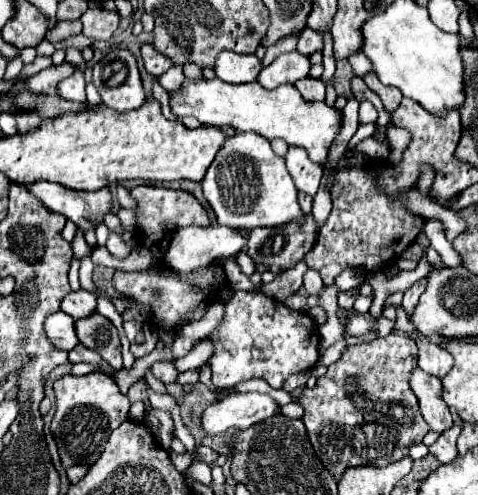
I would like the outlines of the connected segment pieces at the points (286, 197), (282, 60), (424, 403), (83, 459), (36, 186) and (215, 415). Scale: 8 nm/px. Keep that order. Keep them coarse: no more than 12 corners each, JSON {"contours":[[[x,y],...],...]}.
{"contours":[[[261,134],[229,138],[201,184],[221,226],[307,218]],[[287,52],[261,70],[257,82],[269,90],[307,78],[311,60]],[[421,368],[411,374],[411,388],[431,432],[453,426],[441,398],[441,380]],[[101,372],[53,384],[65,468],[93,464],[129,398]],[[33,182],[49,210],[83,230],[95,228],[111,206],[107,188],[79,192]],[[233,394],[201,414],[207,436],[247,430],[277,412],[265,394]]]}

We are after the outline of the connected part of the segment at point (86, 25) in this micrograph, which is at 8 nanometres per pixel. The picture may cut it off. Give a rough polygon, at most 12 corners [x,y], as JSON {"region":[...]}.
{"region":[[93,8],[81,16],[83,34],[93,42],[109,40],[119,14]]}

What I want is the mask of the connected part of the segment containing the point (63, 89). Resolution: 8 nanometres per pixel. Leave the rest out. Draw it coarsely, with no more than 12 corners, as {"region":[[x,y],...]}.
{"region":[[75,70],[59,84],[65,100],[85,102],[85,74]]}

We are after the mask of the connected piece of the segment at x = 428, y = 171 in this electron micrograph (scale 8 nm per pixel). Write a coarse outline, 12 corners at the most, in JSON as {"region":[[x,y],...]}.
{"region":[[427,164],[423,165],[418,182],[418,191],[427,195],[435,172]]}

